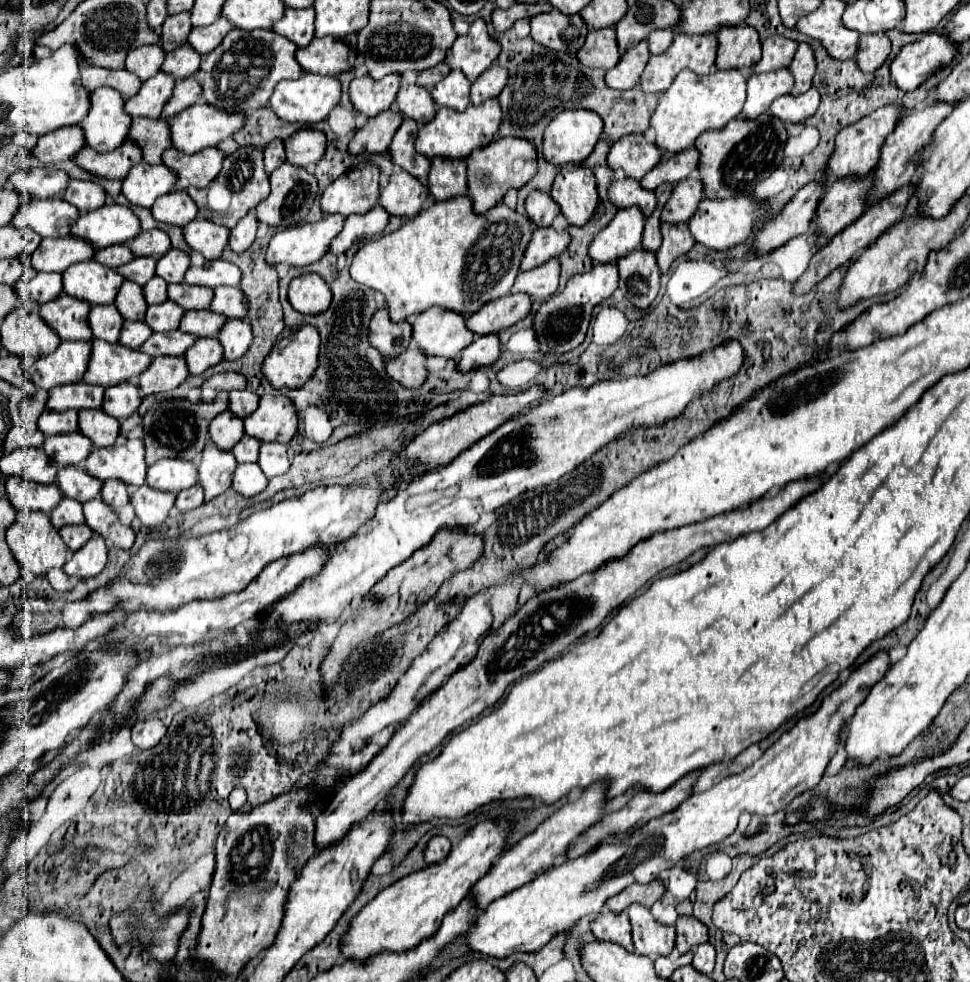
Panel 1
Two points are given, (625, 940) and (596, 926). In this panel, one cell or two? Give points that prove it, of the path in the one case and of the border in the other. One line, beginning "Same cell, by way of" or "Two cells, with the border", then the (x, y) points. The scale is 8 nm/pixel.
Same cell, by way of (603, 936)

